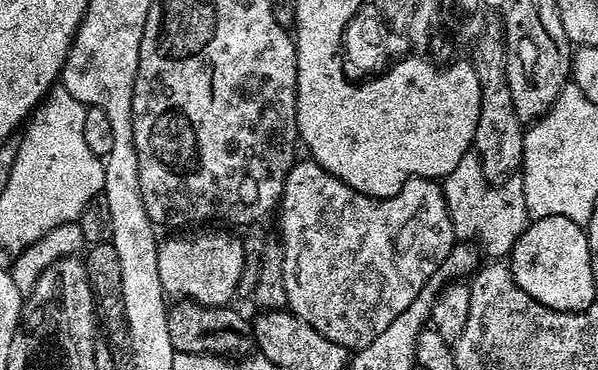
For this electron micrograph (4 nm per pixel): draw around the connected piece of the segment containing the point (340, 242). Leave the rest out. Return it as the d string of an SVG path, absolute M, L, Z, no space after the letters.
M311 160L293 161L288 175L284 178L284 192L278 203L278 215L280 214L280 235L278 241L284 253L284 283L286 284L286 296L288 297L287 309L298 315L309 331L326 336L339 346L359 348L370 344L378 332L398 316L398 312L406 312L410 304L420 294L420 289L432 278L436 277L446 256L452 251L454 241L457 239L452 227L451 217L448 215L447 202L441 190L441 183L430 178L408 178L402 184L402 188L394 196L389 198L371 198L360 194L354 188L350 188L342 180L338 180L330 172Z

